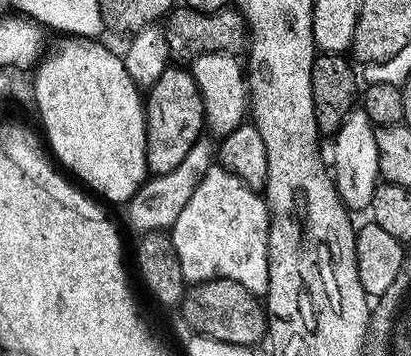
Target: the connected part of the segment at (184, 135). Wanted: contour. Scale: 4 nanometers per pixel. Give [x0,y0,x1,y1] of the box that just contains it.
[145,71,206,175]

